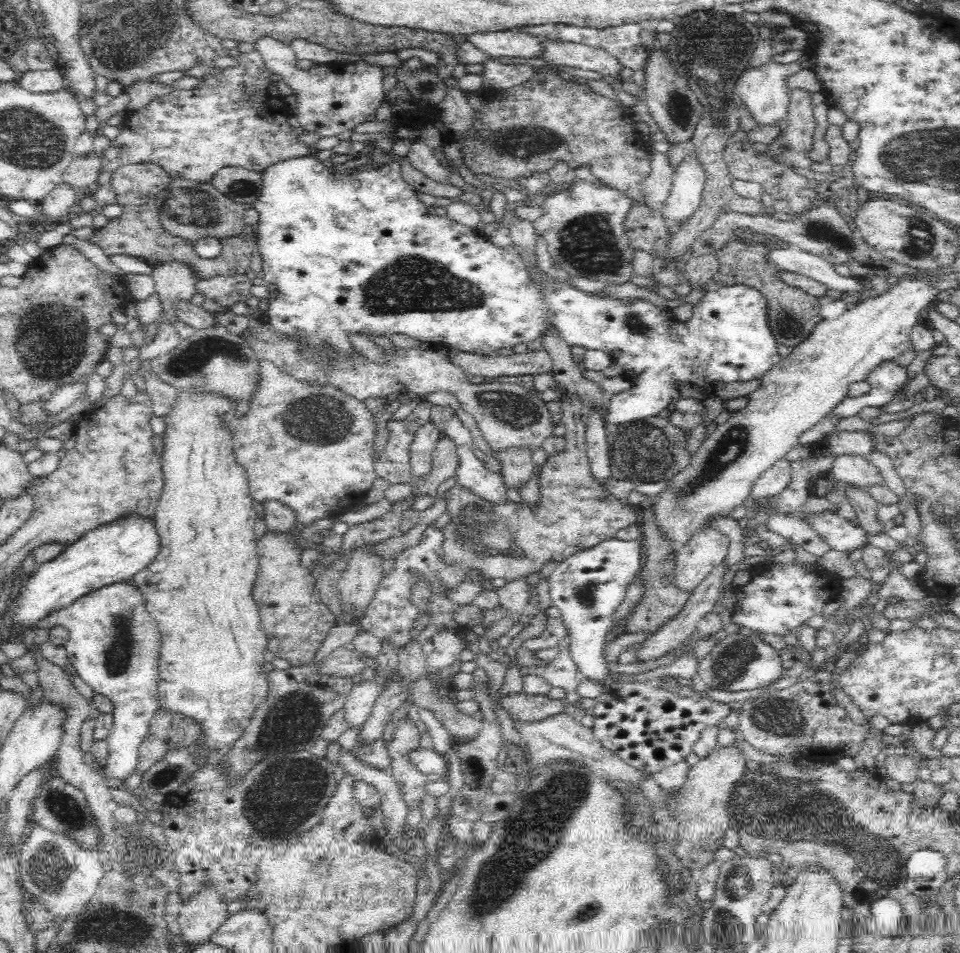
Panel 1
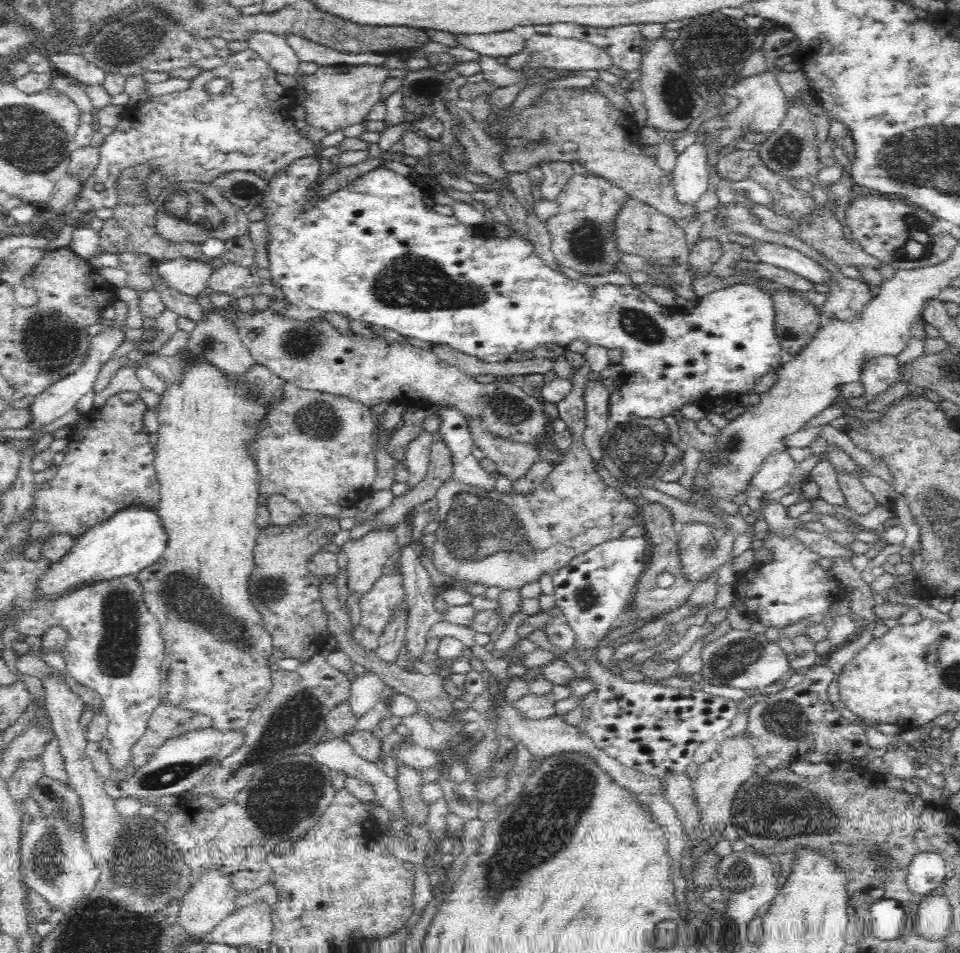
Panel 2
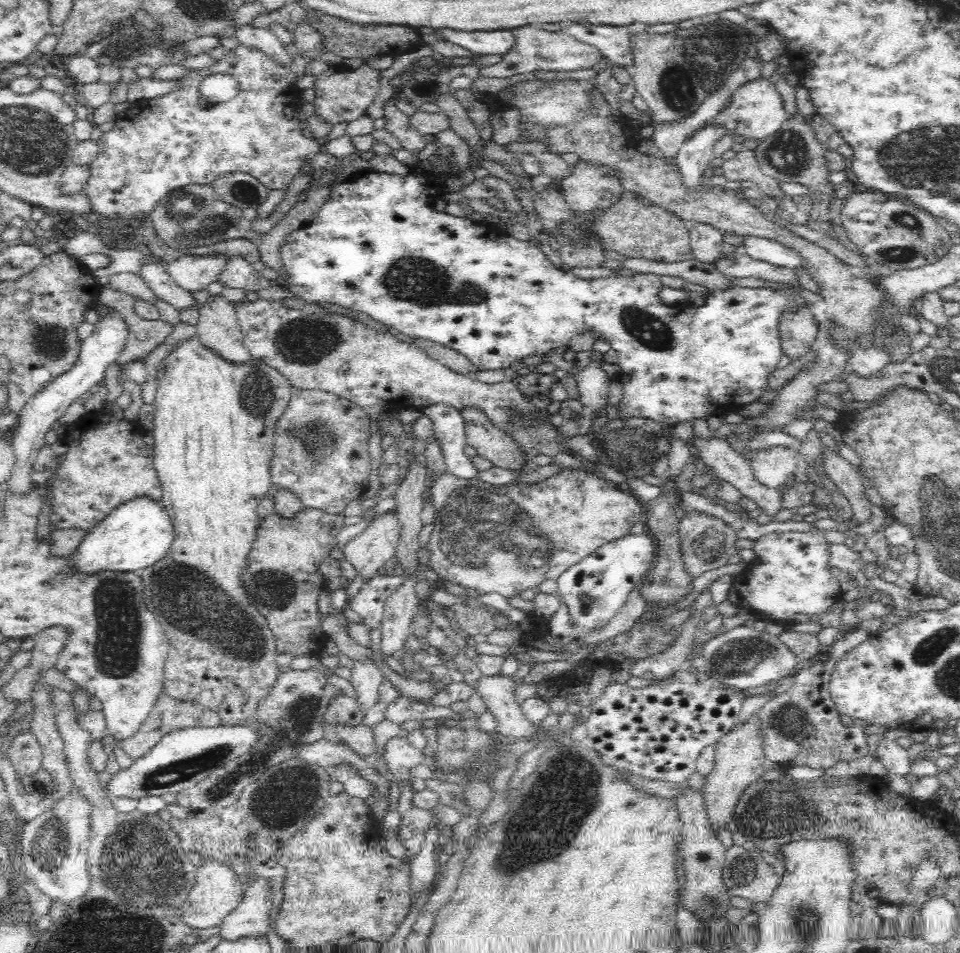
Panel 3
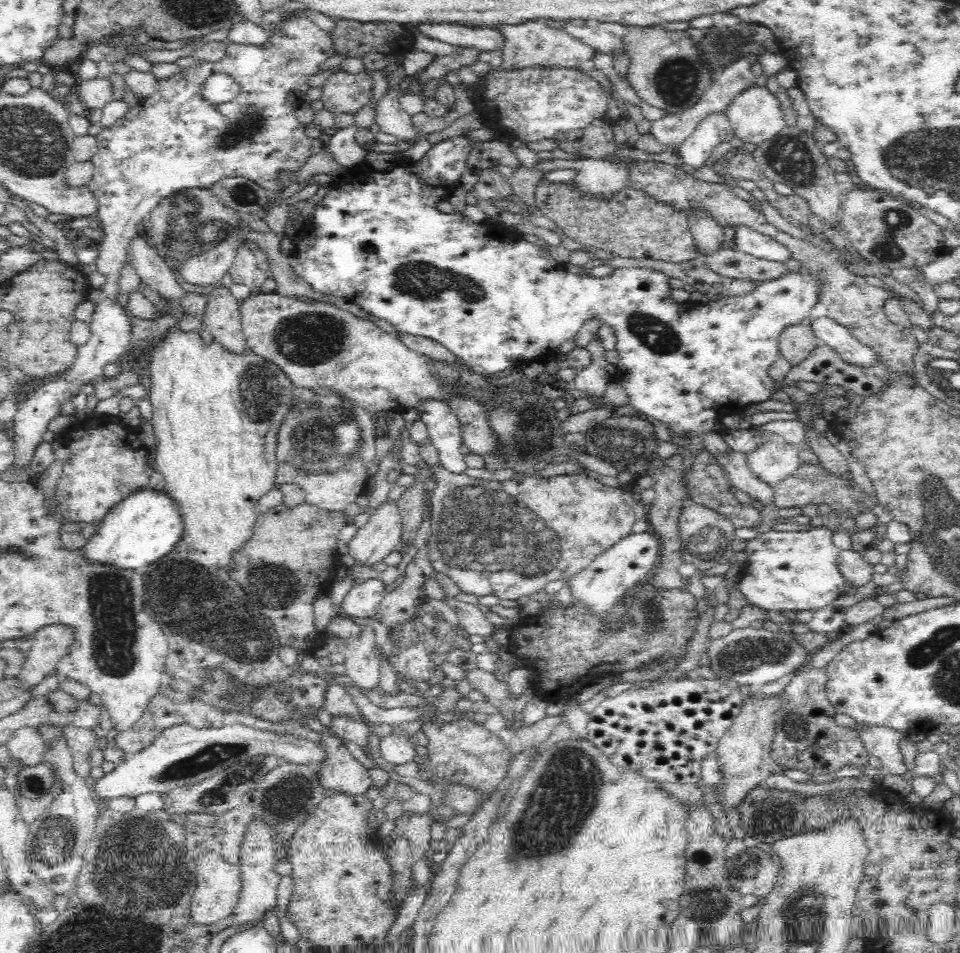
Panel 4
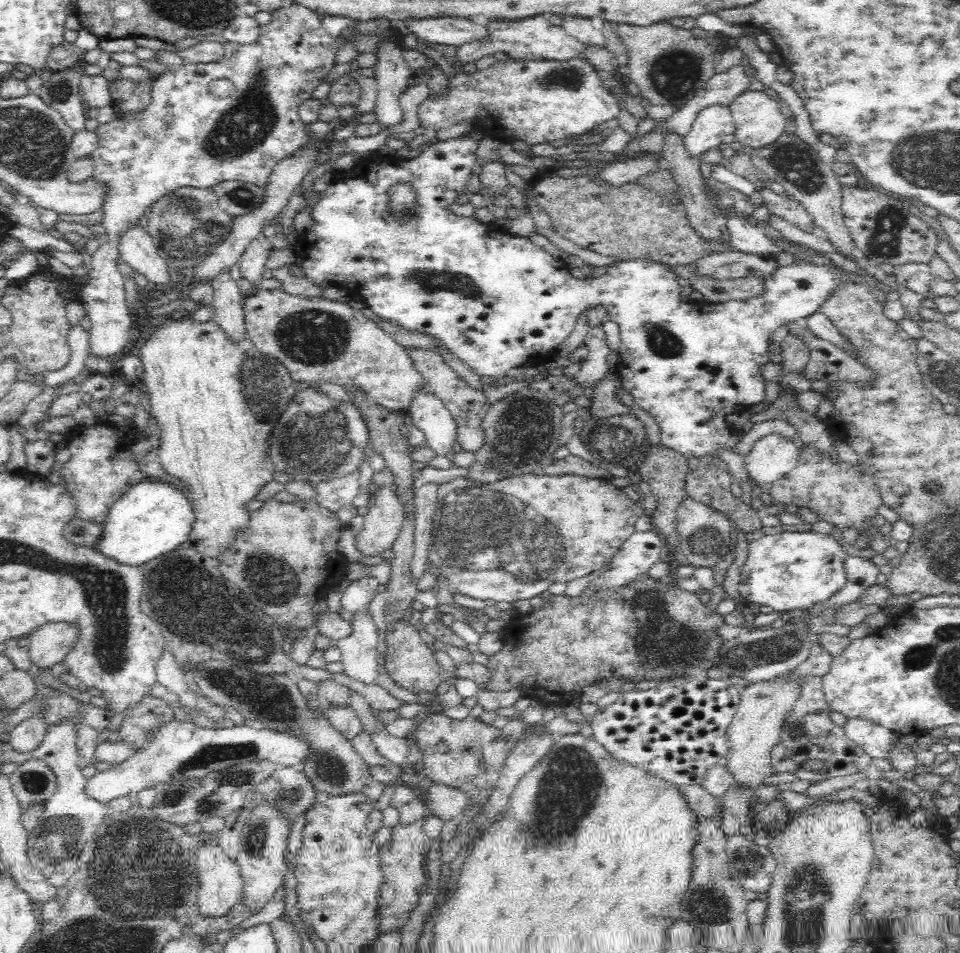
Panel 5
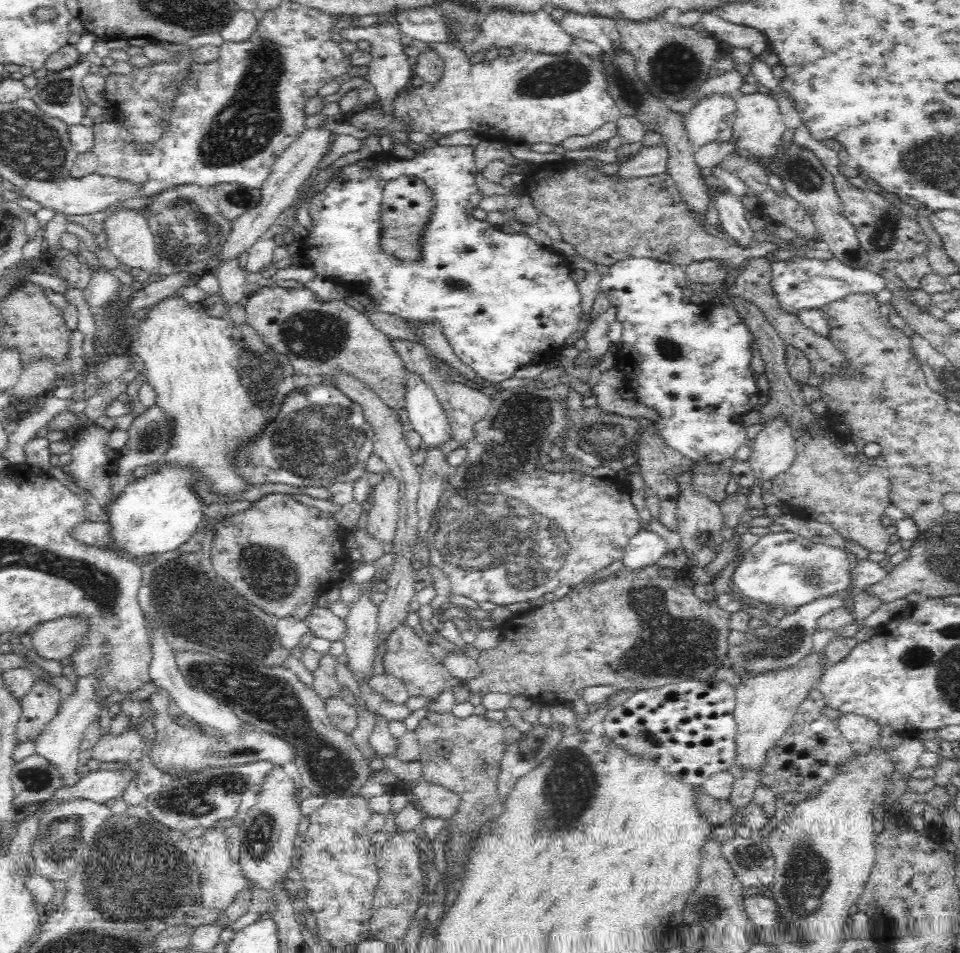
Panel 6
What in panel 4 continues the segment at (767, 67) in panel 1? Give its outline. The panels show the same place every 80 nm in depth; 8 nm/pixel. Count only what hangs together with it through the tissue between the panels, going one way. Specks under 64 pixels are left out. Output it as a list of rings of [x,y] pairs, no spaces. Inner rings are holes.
[[[753,85],[742,90],[723,116],[737,138],[755,145],[777,135],[786,124],[777,96],[764,86]]]

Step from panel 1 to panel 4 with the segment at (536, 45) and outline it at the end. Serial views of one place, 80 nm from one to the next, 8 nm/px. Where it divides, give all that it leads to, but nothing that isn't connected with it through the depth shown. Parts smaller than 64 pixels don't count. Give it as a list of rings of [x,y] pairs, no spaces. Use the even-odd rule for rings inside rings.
[[[421,25],[416,27],[427,37],[447,42],[456,48],[471,48],[477,52],[496,52],[504,46],[506,37],[500,30],[479,27],[470,29],[460,25]]]

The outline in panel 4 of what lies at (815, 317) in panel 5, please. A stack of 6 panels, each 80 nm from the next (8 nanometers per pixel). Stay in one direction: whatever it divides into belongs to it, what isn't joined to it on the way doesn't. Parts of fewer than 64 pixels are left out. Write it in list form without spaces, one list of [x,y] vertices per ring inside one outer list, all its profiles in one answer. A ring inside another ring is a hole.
[[[819,317],[810,323],[818,341],[835,350],[844,362],[860,368],[870,368],[880,362],[880,355],[874,349],[858,341],[848,329],[830,317]]]

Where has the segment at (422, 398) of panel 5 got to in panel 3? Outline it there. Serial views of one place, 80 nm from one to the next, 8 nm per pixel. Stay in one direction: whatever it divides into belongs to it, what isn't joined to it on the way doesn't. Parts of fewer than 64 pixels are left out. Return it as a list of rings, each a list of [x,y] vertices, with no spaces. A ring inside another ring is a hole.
[[[432,404],[420,409],[434,422],[433,440],[440,443],[450,474],[464,480],[478,480],[480,474],[464,454],[467,435],[461,411],[446,404]]]

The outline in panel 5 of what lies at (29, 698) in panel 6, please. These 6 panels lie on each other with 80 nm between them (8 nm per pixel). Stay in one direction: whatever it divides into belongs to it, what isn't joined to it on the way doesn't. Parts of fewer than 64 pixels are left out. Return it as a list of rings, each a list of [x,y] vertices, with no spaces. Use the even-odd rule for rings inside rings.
[[[38,717],[26,720],[9,732],[6,746],[18,754],[32,754],[44,742],[46,729]]]

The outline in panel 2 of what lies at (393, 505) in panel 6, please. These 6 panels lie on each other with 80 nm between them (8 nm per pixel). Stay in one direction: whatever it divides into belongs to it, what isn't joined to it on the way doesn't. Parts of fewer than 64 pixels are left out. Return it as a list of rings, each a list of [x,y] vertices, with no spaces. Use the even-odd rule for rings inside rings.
[[[395,530],[368,532],[360,540],[347,541],[342,550],[348,555],[346,566],[346,590],[348,594],[364,596],[383,576],[382,570],[387,560],[397,550]]]

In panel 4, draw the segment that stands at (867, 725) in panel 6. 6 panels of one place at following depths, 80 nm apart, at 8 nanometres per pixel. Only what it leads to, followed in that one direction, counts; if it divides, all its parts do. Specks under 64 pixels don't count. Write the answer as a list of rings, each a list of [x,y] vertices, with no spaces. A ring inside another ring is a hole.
[[[864,727],[858,729],[858,733],[868,754],[880,758],[880,764],[891,774],[903,775],[907,772],[904,754],[900,750],[900,740],[904,740],[910,734],[894,728]]]

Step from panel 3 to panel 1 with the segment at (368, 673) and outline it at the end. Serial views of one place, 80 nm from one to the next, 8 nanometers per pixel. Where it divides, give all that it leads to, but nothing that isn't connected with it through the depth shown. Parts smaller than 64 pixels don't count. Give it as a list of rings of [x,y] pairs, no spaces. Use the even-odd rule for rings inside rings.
[[[374,680],[362,681],[353,685],[344,706],[341,708],[348,729],[354,730],[354,728],[365,724],[368,716],[370,716],[372,705],[379,697],[379,694],[380,690]]]

